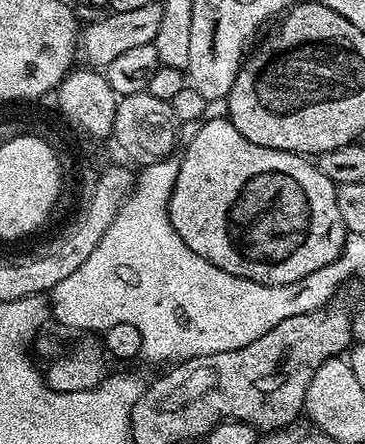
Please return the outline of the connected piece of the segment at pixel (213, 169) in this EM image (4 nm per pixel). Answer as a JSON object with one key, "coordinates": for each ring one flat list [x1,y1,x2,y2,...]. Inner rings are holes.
{"coordinates":[[208,116,198,126,200,129,192,135,191,142,187,145,187,150,181,153,177,183,173,187,171,202,167,208,177,235,181,235,181,239,185,239,185,247,189,247,189,251,197,251,197,255,201,255,201,259,213,263,217,268,229,275,256,281,262,285,295,283,305,279,305,275,313,275,313,271,319,271,321,267,336,261,341,255,349,236,345,227,345,219,341,219,341,210,337,207,336,184,318,170,314,160,297,153,261,147,257,143,249,143,249,139,245,139,245,135,241,135,241,131,237,131,237,127,233,127,233,123,226,116,210,117]]}

